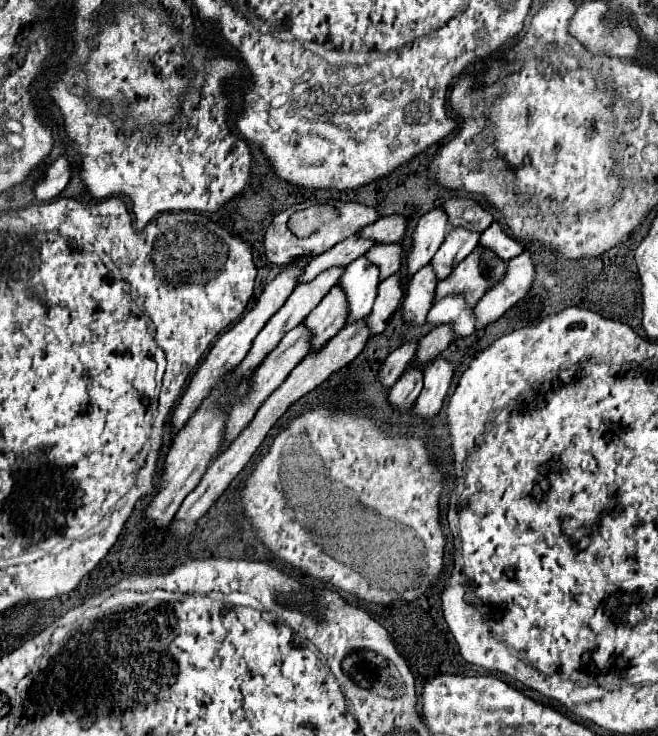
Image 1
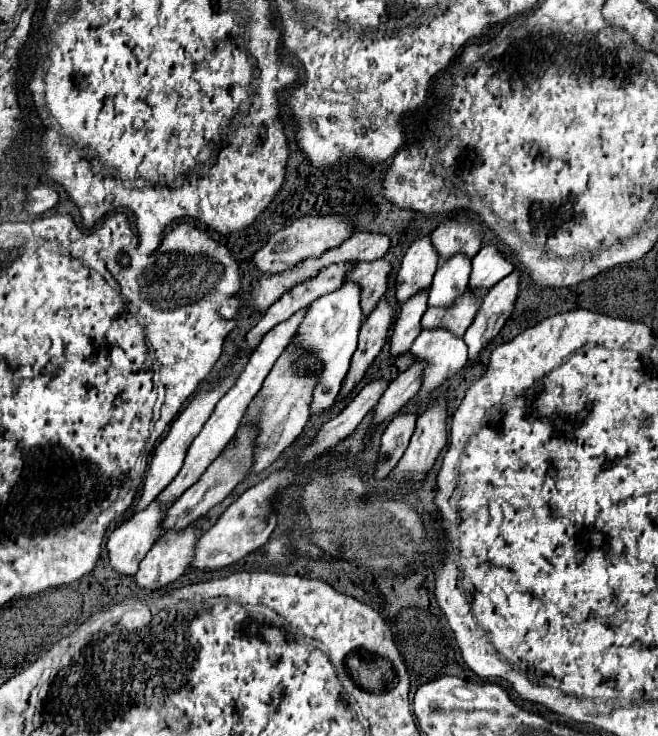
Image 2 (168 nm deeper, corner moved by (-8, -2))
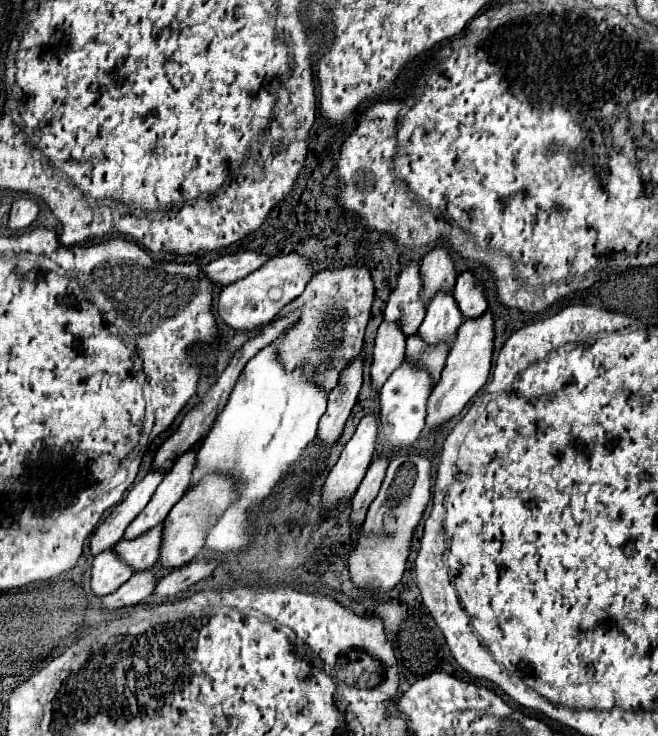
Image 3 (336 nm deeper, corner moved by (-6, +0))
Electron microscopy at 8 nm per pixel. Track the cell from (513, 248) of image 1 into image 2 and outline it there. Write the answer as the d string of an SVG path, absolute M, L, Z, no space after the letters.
M486 245L478 251L478 255L472 259L472 273L468 279L468 287L472 293L476 291L488 291L494 287L500 279L512 273L512 263L508 257L504 257L494 245Z

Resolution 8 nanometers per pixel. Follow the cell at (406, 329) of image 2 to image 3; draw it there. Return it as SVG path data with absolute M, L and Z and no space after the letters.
M384 321L378 327L376 335L376 347L374 347L374 361L372 361L372 385L374 389L382 389L388 375L400 365L400 359L404 359L406 351L406 335L402 331L402 325L396 321Z

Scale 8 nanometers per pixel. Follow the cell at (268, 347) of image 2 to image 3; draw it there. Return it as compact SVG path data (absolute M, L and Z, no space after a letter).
M202 441L198 445L192 445L192 449L188 449L186 453L182 453L176 459L172 469L166 473L162 485L152 495L152 501L144 507L140 517L136 517L136 521L132 521L132 525L126 529L126 533L124 533L126 539L134 539L134 537L142 535L146 529L164 521L164 517L170 513L172 505L176 505L176 501L180 501L180 497L186 493L186 489L192 483L192 473L196 469L196 455L198 455L200 447L202 447Z

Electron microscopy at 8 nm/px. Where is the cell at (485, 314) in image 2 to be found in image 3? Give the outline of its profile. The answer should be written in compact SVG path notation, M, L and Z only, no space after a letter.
M488 309L480 317L466 319L460 325L458 337L450 349L442 377L440 377L438 385L434 387L432 397L428 399L428 417L426 417L426 427L422 431L422 437L428 437L442 423L446 423L454 415L458 415L464 409L464 405L478 393L478 389L484 387L484 383L488 381L488 375L490 375L492 349L494 349L494 313Z

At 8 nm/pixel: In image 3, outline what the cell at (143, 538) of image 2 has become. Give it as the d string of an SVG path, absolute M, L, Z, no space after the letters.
M114 547L104 549L96 555L92 565L92 591L96 595L108 595L116 591L124 581L132 577L132 569L126 561L120 559Z

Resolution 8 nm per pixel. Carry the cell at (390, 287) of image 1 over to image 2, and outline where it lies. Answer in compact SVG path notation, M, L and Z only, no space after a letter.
M382 299L378 303L378 307L370 313L370 317L362 323L360 337L358 337L358 349L352 355L350 369L344 377L344 383L342 383L342 389L340 389L336 403L346 399L354 391L354 387L362 381L368 367L372 365L372 361L380 353L382 345L386 343L386 335L388 335L392 321L394 321L392 307L386 303L386 299Z

